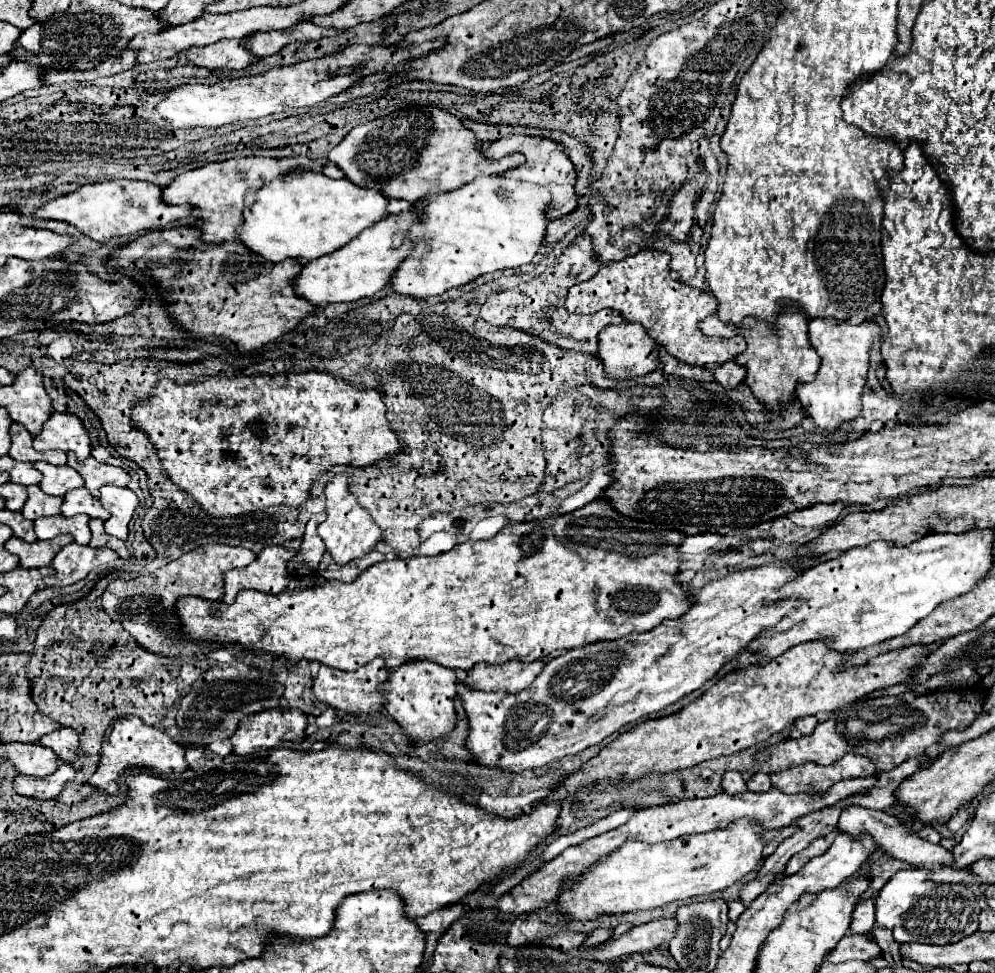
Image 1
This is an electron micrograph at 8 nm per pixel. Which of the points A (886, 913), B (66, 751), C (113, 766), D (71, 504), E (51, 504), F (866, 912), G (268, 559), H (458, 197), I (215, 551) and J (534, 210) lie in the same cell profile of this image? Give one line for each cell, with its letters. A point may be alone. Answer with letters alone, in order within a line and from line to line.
A
B
C
D
E
F
G
H J
I

